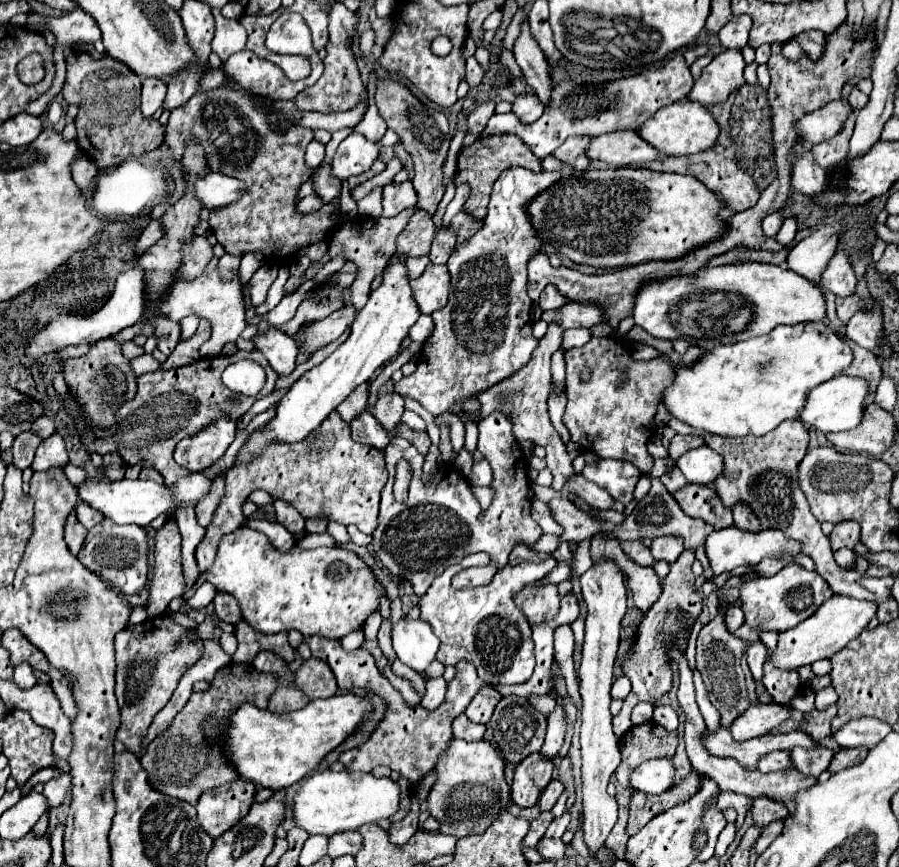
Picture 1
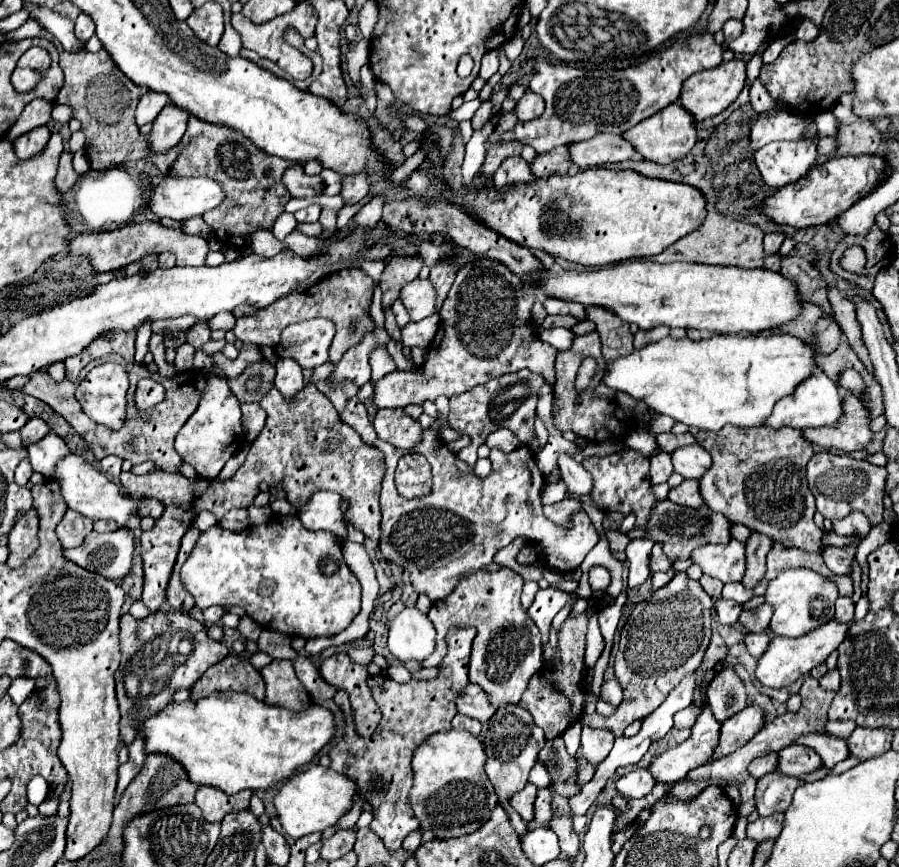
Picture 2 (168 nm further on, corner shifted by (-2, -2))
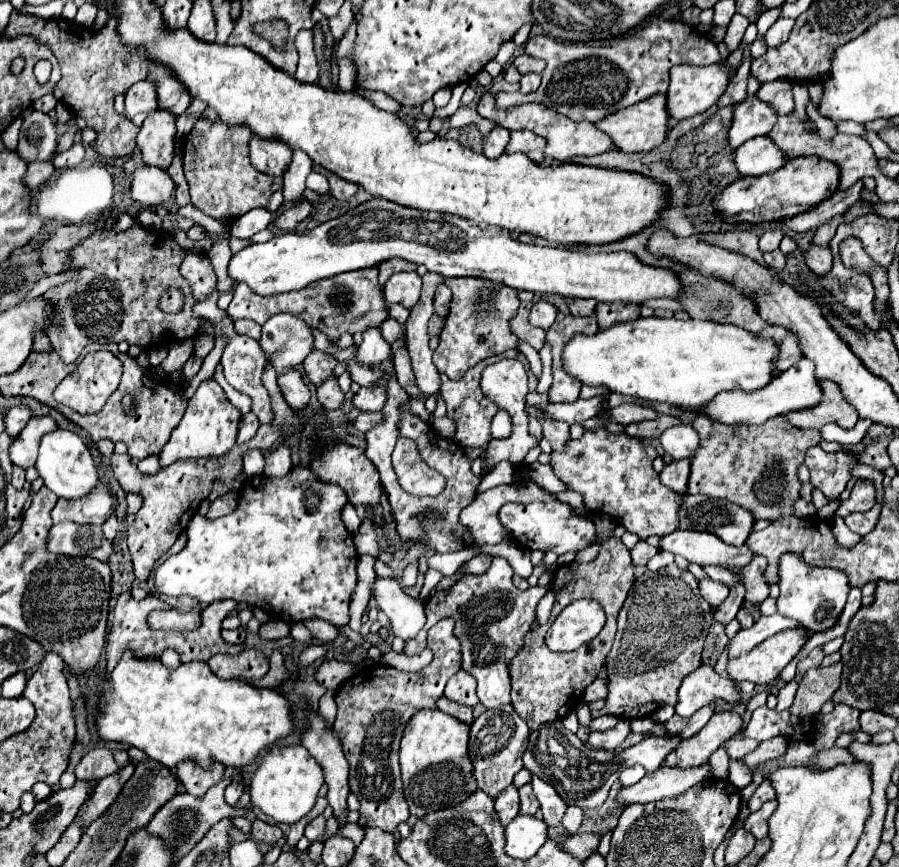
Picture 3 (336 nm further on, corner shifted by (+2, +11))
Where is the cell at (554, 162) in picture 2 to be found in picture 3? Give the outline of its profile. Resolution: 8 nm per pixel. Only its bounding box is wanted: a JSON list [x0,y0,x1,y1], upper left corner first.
[506,130,546,164]

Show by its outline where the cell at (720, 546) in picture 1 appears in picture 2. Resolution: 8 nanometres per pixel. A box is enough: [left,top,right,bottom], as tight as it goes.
[690,539,746,583]

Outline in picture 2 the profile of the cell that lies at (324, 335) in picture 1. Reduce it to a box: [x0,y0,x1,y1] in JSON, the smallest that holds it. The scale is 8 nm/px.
[276,319,336,369]

